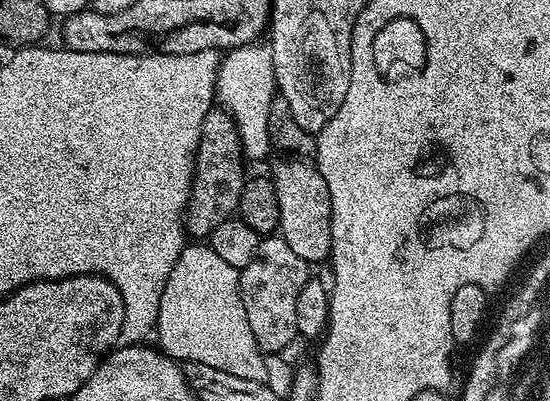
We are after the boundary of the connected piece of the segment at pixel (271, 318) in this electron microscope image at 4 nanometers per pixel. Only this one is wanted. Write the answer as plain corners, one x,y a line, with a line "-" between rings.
267,235
259,242
252,261
239,275
239,294
244,304
250,330
257,347
264,355
279,353
297,337
297,295
309,279
309,262
290,249
289,243
278,235

